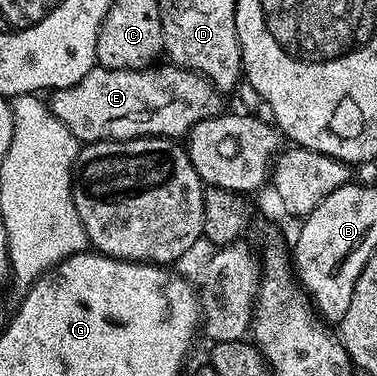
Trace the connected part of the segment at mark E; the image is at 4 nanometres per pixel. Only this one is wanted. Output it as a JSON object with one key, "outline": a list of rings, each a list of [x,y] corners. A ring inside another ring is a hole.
{"outline":[[[95,66],[78,84],[56,89],[47,100],[48,111],[59,118],[78,142],[136,140],[139,136],[181,138],[207,118],[222,111],[222,93],[206,76],[190,68],[136,68],[111,70]]]}

